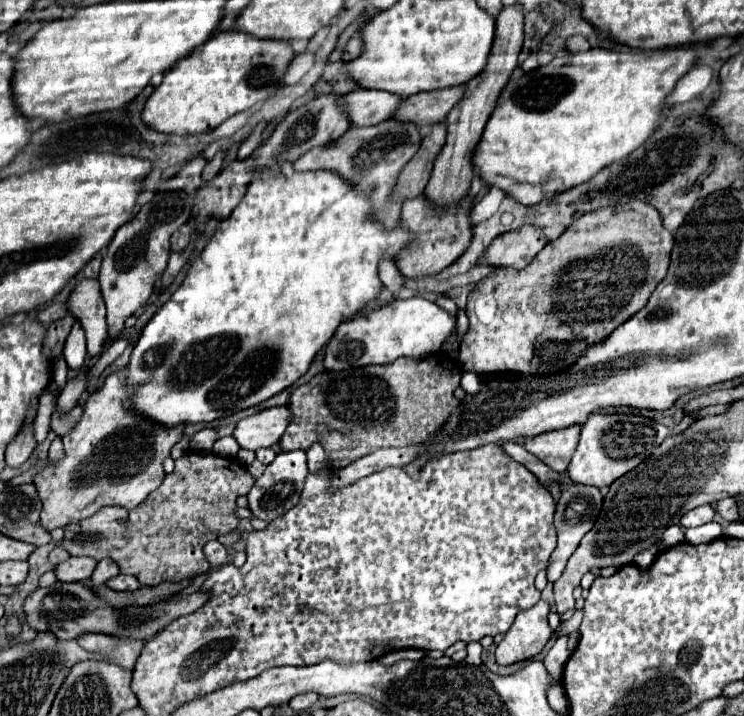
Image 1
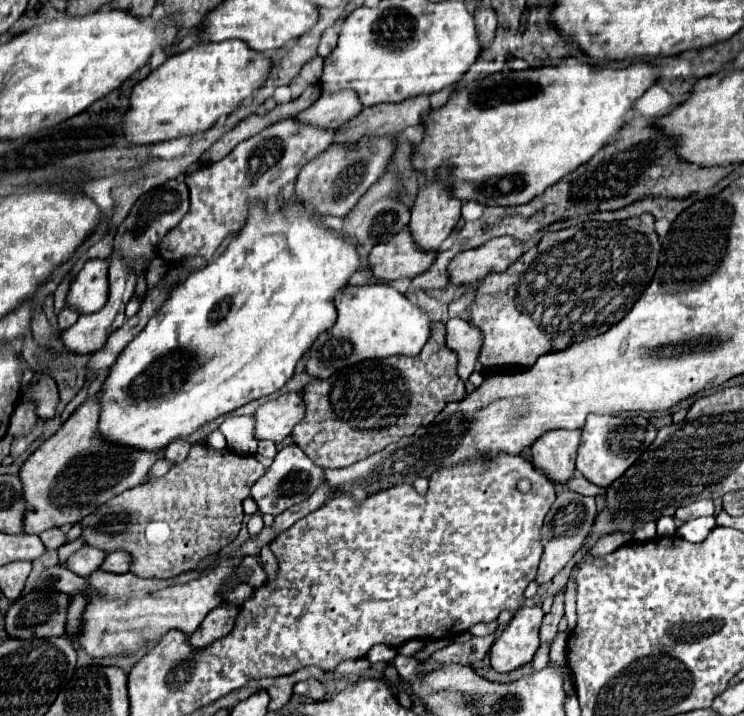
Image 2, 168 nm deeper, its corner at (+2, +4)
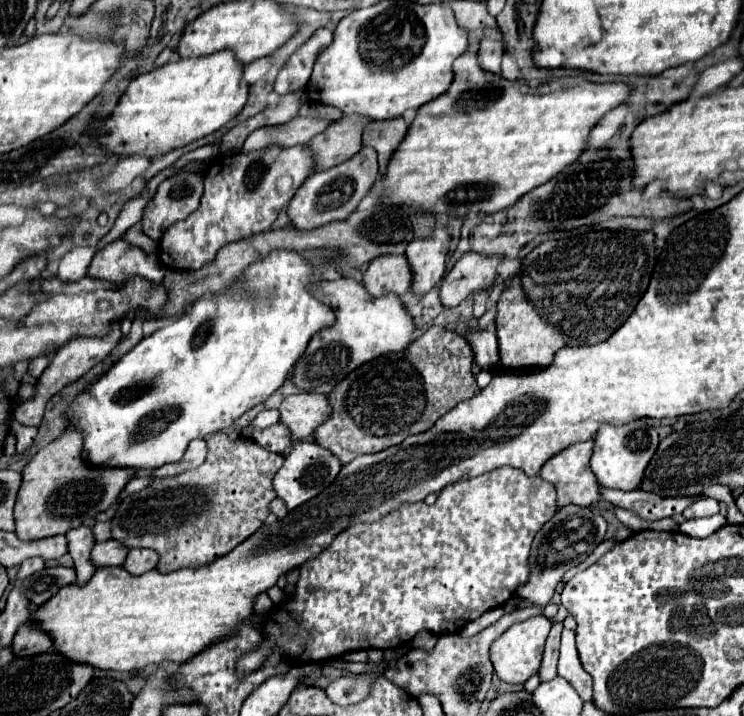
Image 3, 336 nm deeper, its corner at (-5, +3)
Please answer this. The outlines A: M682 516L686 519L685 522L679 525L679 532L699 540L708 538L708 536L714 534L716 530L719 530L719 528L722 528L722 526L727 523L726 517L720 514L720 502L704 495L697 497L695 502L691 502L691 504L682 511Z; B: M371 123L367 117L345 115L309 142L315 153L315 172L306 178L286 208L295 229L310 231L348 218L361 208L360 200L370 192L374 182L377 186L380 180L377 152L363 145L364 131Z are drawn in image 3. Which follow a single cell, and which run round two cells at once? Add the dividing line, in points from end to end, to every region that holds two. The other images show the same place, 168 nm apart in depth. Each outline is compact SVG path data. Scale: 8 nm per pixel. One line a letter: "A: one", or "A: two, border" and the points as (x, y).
A: two, border (719, 513), (702, 517), (685, 520)
B: two, border (363, 145), (347, 159), (315, 171)

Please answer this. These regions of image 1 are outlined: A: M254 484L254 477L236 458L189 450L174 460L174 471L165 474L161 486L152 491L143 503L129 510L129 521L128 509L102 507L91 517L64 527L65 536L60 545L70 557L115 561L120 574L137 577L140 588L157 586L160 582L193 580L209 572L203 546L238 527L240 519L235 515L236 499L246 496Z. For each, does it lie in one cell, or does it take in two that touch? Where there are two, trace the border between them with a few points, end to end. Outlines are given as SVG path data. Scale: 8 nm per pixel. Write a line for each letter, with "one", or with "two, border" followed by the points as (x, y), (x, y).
A: one

